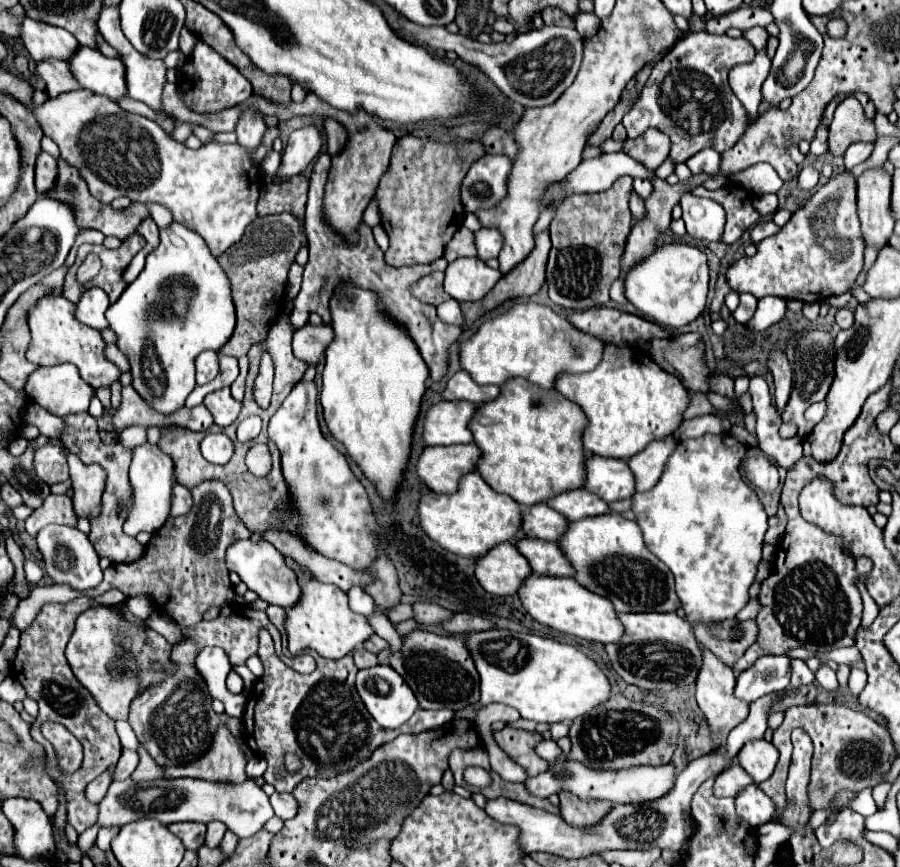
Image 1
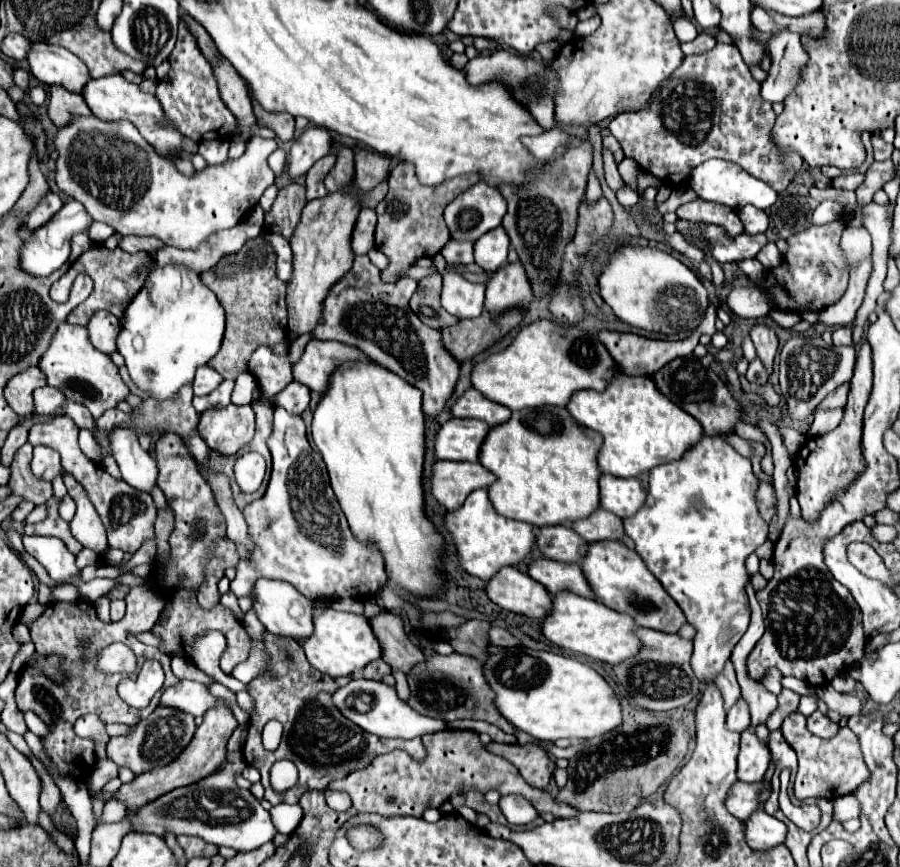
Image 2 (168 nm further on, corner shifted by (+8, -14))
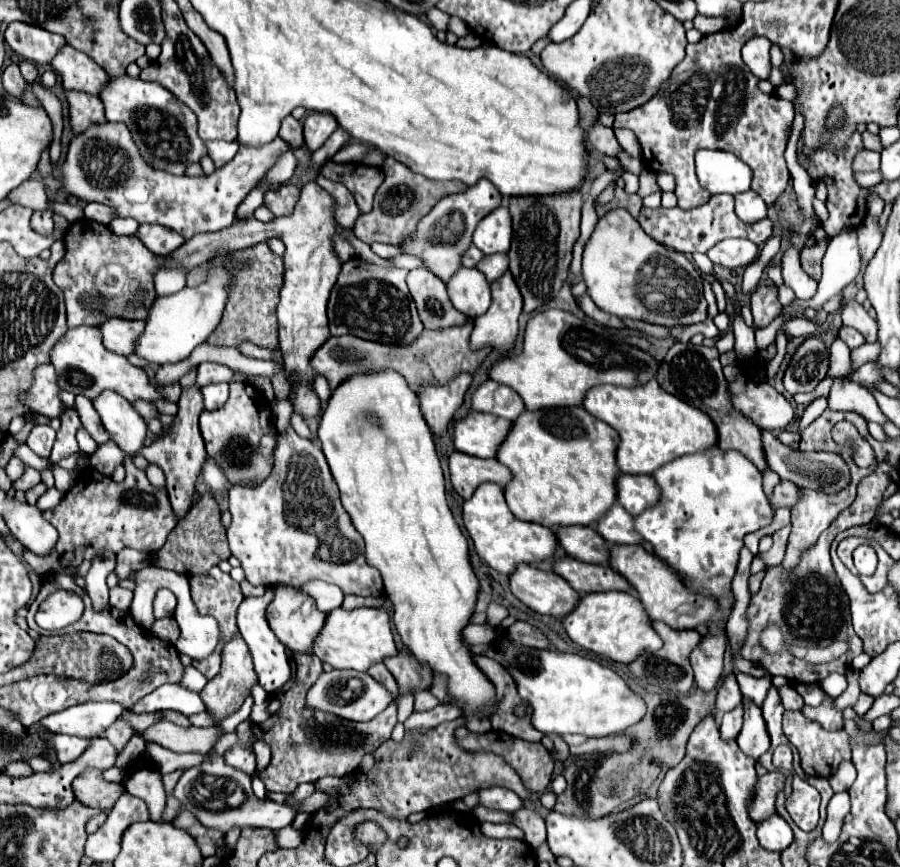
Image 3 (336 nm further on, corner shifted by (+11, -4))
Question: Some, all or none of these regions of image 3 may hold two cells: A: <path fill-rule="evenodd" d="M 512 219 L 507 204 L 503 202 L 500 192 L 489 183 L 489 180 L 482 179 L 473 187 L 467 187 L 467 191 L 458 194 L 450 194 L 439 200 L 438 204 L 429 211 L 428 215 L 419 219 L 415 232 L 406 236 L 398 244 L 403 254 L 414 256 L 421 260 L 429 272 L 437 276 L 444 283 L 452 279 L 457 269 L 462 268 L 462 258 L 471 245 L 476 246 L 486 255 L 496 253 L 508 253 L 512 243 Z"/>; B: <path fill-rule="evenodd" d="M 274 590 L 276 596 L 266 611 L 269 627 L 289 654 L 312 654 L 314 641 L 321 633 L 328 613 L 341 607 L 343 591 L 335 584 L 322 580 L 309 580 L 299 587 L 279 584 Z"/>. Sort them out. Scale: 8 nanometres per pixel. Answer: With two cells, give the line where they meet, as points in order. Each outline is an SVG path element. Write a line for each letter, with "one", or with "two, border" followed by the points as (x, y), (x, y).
A: two, border (504, 203), (495, 207), (478, 222), (471, 236), (472, 244)
B: two, border (297, 588), (309, 595), (315, 601), (315, 604), (327, 613)

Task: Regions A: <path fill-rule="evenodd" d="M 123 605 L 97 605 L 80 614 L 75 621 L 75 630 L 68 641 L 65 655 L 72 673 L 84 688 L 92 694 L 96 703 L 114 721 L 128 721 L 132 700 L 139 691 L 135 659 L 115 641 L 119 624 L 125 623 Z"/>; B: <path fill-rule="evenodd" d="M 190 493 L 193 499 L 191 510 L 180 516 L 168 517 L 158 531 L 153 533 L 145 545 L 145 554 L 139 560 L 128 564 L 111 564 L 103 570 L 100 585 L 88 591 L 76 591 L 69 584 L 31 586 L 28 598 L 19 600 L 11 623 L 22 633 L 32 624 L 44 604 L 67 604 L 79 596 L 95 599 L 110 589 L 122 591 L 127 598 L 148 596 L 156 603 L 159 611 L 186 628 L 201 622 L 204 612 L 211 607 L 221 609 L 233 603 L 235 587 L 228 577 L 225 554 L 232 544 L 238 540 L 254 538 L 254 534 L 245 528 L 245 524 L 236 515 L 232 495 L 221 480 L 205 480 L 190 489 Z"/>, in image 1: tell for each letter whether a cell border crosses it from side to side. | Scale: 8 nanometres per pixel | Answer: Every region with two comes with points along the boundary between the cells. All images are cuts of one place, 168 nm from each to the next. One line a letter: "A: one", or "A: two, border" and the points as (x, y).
A: one
B: one

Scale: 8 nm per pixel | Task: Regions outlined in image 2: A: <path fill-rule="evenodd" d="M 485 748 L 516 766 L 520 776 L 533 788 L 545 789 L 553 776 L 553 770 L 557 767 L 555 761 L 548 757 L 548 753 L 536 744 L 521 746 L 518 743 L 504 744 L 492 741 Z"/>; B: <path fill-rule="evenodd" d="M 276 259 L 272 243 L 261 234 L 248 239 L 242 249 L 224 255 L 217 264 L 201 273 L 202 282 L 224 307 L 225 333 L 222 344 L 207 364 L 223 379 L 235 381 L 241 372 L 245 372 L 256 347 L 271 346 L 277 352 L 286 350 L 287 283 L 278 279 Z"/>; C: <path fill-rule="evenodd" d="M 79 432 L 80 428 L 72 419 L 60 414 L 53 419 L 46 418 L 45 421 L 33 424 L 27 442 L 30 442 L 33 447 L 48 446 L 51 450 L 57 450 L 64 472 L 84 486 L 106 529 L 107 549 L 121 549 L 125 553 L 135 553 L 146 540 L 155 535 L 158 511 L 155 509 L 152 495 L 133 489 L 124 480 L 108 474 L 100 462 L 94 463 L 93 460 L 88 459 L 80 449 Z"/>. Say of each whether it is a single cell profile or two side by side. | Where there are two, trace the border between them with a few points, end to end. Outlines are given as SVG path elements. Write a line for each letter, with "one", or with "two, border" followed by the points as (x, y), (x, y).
A: one
B: one
C: one

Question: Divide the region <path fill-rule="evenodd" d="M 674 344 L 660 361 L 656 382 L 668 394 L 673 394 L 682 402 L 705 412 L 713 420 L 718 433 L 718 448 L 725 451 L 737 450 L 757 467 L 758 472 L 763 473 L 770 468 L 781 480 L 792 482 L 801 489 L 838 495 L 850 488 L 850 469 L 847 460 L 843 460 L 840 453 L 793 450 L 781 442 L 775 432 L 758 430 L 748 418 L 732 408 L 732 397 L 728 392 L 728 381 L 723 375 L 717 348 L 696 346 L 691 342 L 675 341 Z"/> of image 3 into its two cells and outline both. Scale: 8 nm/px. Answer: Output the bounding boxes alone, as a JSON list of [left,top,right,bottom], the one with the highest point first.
[[656,341,769,472],[762,431,850,495]]

